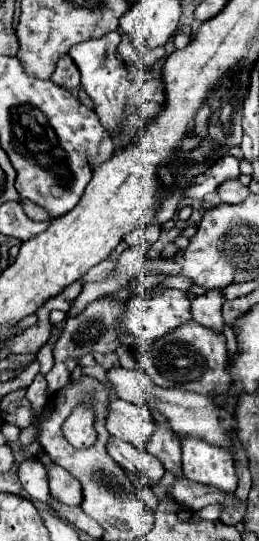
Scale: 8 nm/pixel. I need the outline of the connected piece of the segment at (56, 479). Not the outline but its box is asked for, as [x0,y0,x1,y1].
[46,464,82,506]

